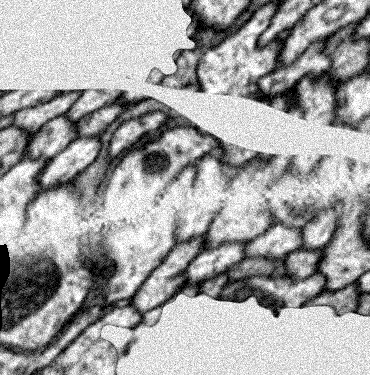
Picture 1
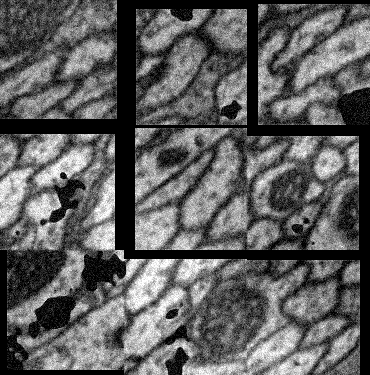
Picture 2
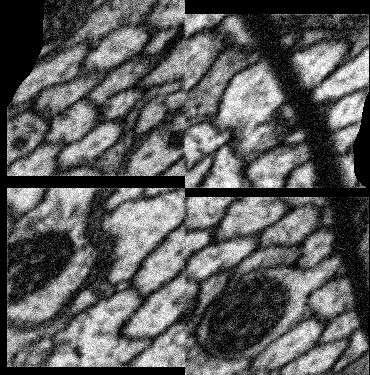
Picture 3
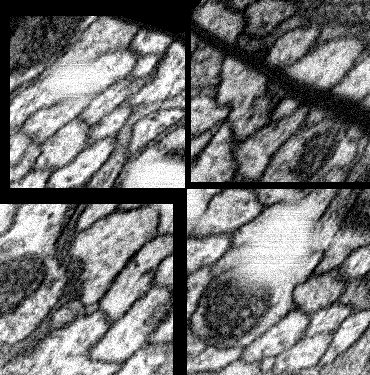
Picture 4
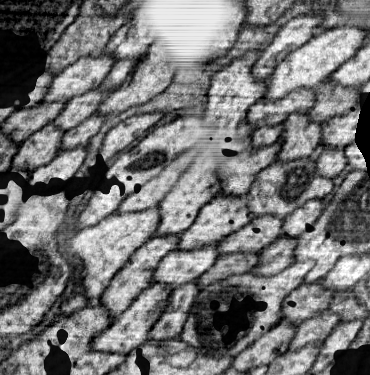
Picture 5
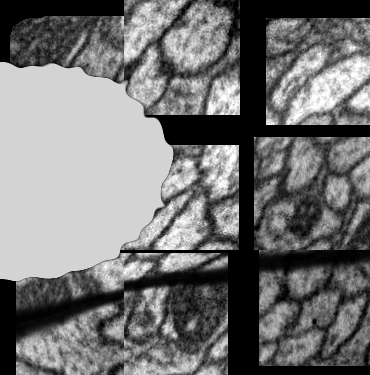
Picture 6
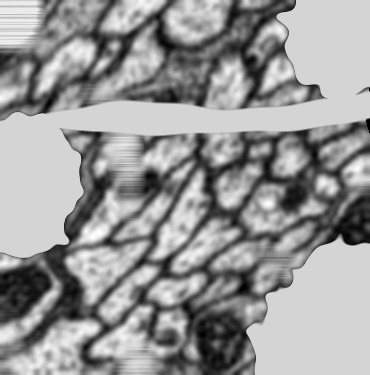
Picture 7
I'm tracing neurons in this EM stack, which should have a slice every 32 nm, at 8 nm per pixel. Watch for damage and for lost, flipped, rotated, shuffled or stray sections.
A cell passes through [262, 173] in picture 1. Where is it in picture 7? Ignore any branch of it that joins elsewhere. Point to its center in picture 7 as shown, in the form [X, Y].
[232, 189]

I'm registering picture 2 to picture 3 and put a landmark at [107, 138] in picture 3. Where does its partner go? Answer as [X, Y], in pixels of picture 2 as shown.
[74, 165]

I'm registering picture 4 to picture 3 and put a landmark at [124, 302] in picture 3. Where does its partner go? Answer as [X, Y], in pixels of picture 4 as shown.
[98, 323]

